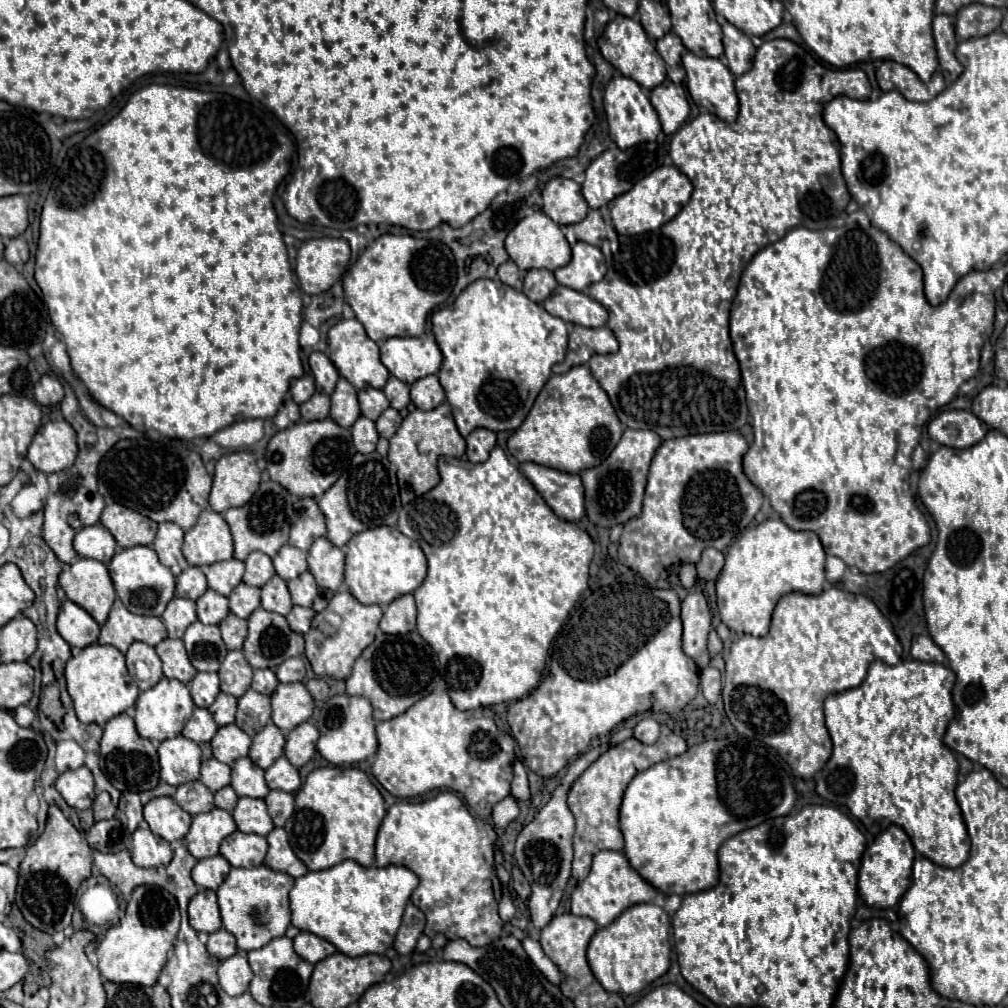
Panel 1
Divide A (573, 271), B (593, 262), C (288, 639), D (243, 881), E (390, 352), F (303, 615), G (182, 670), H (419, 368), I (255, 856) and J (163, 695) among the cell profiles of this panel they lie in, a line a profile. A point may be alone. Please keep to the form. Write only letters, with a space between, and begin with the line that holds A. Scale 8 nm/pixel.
A B
C
D
E H
F
G
I
J

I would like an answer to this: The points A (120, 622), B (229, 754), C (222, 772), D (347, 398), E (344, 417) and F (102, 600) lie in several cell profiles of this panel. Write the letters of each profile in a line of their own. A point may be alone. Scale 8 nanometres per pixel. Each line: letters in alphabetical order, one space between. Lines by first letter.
A
B
C
D E
F

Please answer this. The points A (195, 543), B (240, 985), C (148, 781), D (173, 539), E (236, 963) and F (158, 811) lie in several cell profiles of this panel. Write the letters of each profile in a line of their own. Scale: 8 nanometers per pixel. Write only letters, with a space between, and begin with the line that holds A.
A
B E
C
D
F

